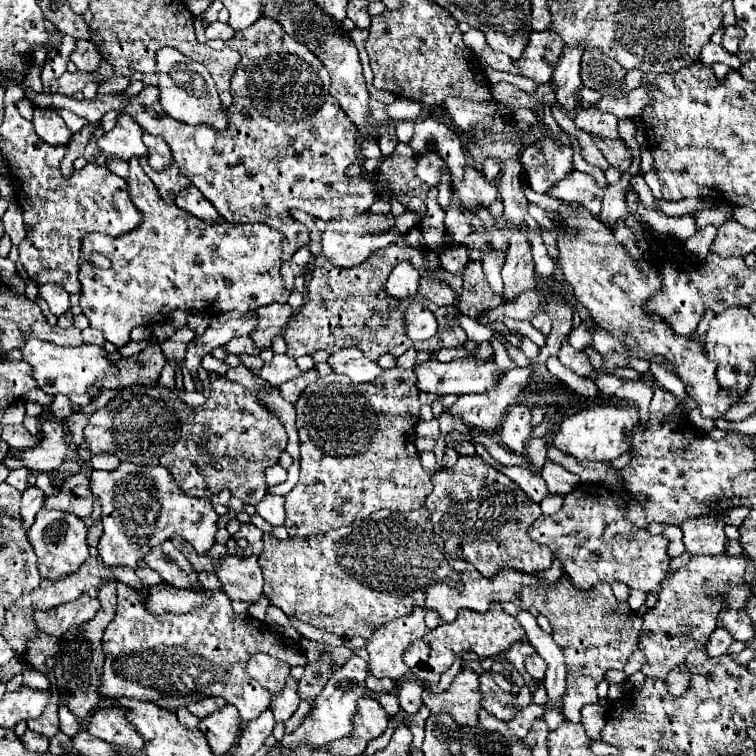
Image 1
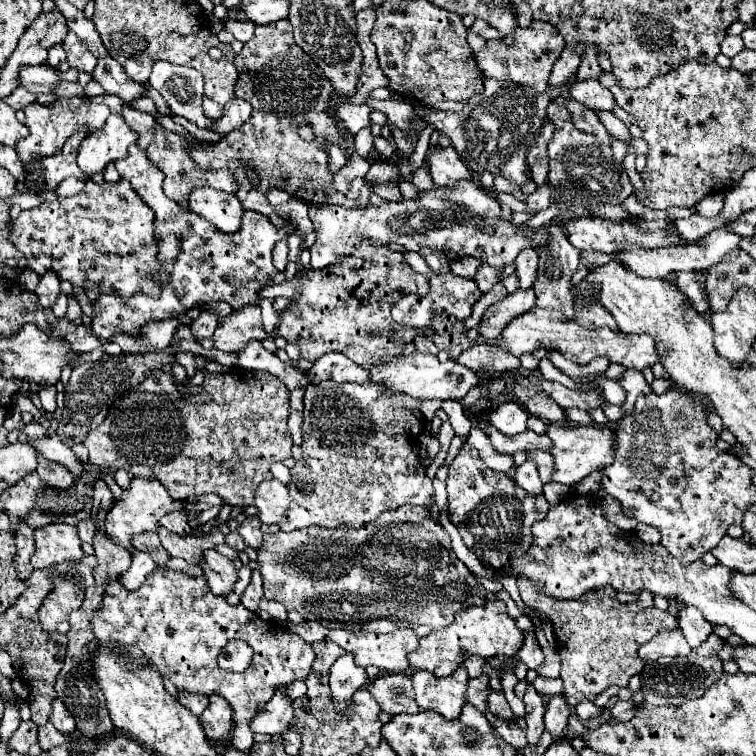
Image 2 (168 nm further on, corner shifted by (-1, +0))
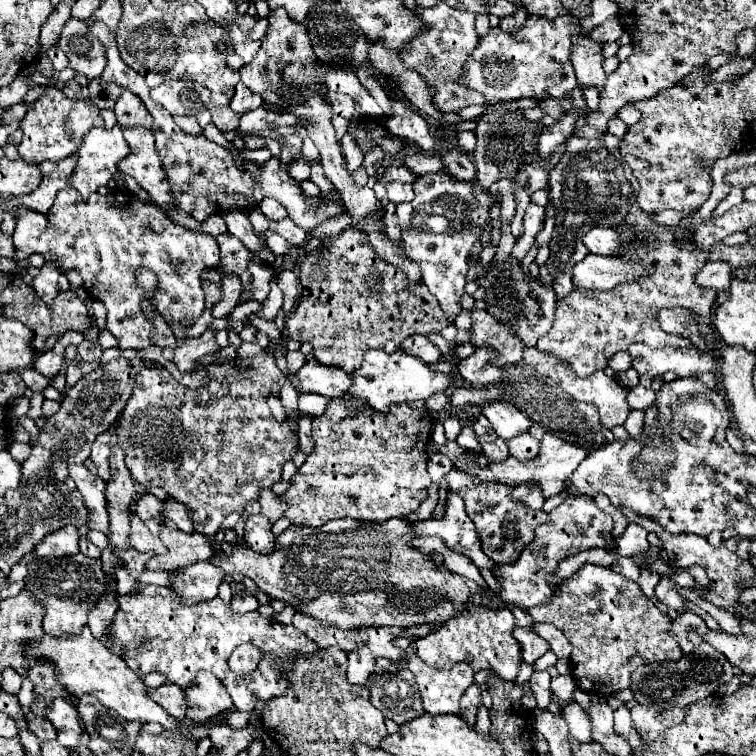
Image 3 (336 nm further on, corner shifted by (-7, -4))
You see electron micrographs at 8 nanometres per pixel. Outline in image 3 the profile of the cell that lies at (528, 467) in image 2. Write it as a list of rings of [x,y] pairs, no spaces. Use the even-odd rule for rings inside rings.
[[[520,484],[520,486],[516,486],[514,492],[512,492],[512,498],[528,504],[534,510],[542,510],[542,506],[544,506],[542,490],[538,486],[534,486],[534,484]]]

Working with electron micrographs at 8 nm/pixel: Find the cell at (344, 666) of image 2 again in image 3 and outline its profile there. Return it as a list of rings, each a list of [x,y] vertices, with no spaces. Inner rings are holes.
[[[360,648],[348,656],[348,682],[352,686],[368,686],[368,680],[374,672],[374,656],[368,648]]]

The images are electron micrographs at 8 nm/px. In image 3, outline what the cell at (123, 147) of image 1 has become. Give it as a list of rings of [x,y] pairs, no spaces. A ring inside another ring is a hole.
[[[114,124],[112,128],[92,128],[84,140],[82,146],[78,150],[78,166],[70,178],[70,184],[82,194],[82,198],[86,200],[92,192],[96,192],[96,188],[108,184],[108,180],[112,180],[118,172],[118,162],[124,160],[130,154],[130,146],[122,136],[122,128],[120,124]]]

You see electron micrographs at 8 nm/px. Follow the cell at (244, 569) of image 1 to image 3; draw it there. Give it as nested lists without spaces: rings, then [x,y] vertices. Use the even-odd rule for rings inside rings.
[[[210,560],[196,562],[178,572],[180,574],[172,580],[172,588],[180,592],[180,598],[186,604],[196,604],[200,600],[210,600],[212,596],[216,596],[216,590],[226,576],[226,572],[214,566]]]

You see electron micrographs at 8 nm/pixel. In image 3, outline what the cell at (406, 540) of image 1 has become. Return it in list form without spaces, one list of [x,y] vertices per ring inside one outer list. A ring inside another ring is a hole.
[[[352,518],[330,520],[318,528],[290,526],[276,538],[274,552],[256,554],[246,546],[234,546],[230,554],[212,556],[216,566],[222,566],[226,574],[242,574],[252,578],[258,588],[274,600],[288,602],[296,612],[314,616],[322,624],[336,626],[340,630],[356,630],[366,626],[398,626],[410,628],[416,624],[446,624],[468,606],[470,598],[482,594],[482,588],[446,568],[446,564],[434,564],[426,554],[412,548],[410,542],[418,538],[414,524],[404,518],[390,518],[384,522],[360,522]],[[406,544],[406,556],[400,556],[400,548]]]

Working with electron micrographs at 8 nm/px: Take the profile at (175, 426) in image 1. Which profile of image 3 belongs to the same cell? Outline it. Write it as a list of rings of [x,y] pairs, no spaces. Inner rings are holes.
[[[262,352],[254,358],[234,358],[222,364],[210,364],[208,370],[212,370],[210,384],[192,390],[180,386],[166,368],[144,368],[144,372],[140,372],[136,378],[136,388],[132,390],[120,422],[116,428],[112,426],[94,440],[90,458],[98,468],[98,476],[102,480],[109,480],[110,447],[119,445],[124,450],[126,464],[136,482],[164,488],[170,496],[174,496],[176,502],[192,510],[196,532],[214,538],[228,514],[242,514],[248,502],[258,500],[262,488],[272,488],[282,480],[282,466],[292,460],[300,448],[298,436],[292,432],[290,416],[278,422],[268,408],[268,398],[280,398],[280,390],[286,382],[272,356]]]

